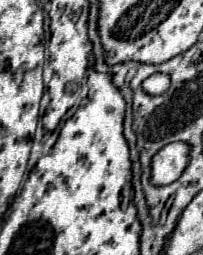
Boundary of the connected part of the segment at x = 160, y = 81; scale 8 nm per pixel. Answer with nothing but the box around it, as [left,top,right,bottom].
[142,74,170,94]

